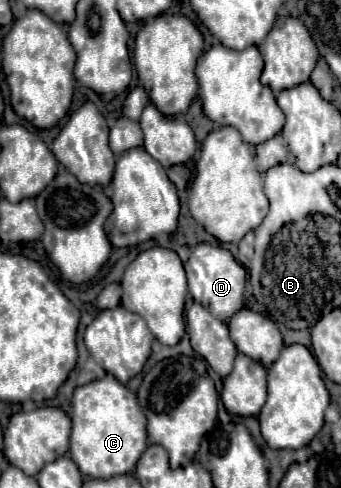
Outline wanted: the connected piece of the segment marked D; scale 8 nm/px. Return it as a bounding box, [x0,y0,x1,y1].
[186,243,246,323]

